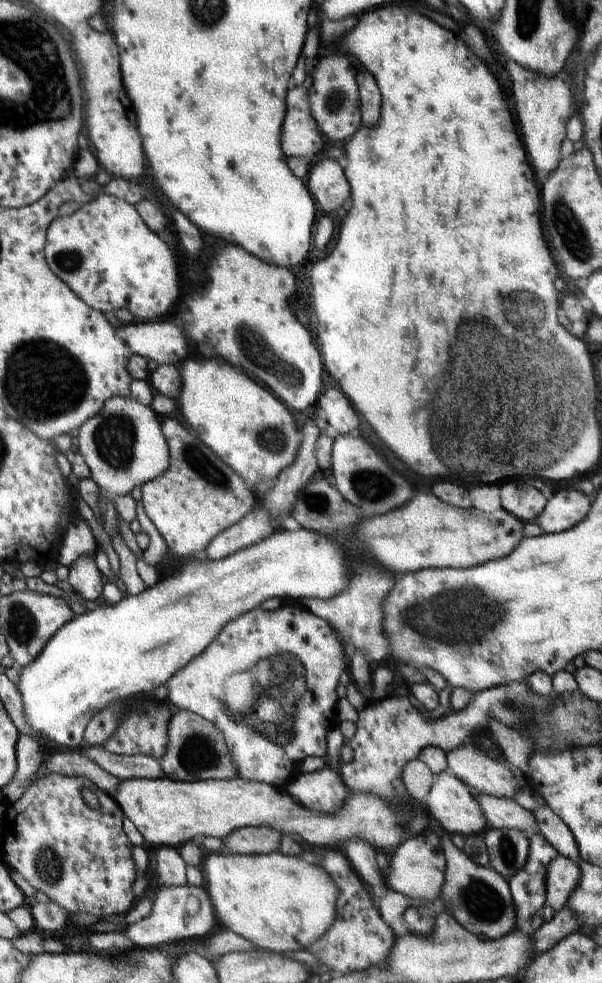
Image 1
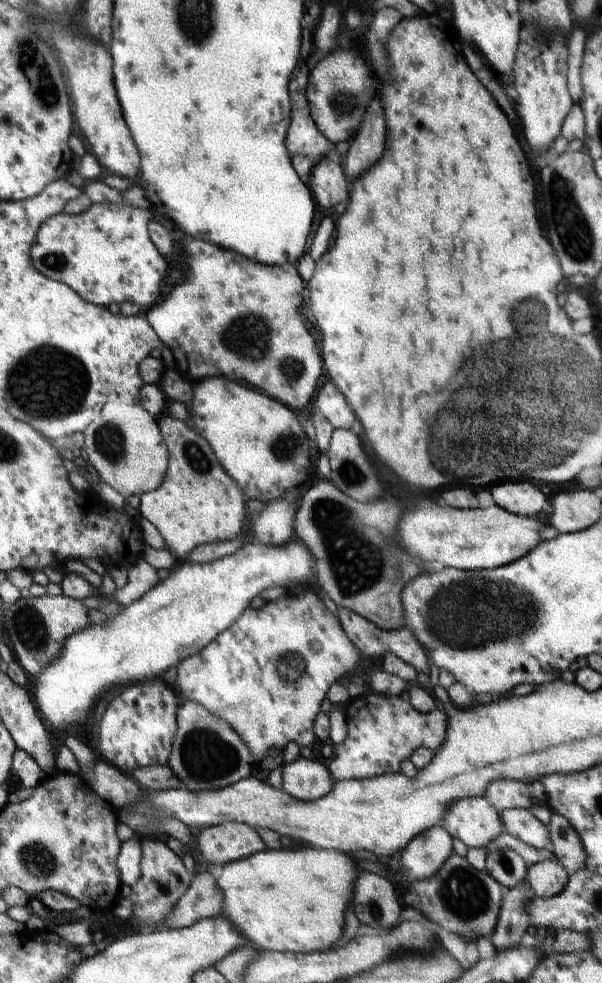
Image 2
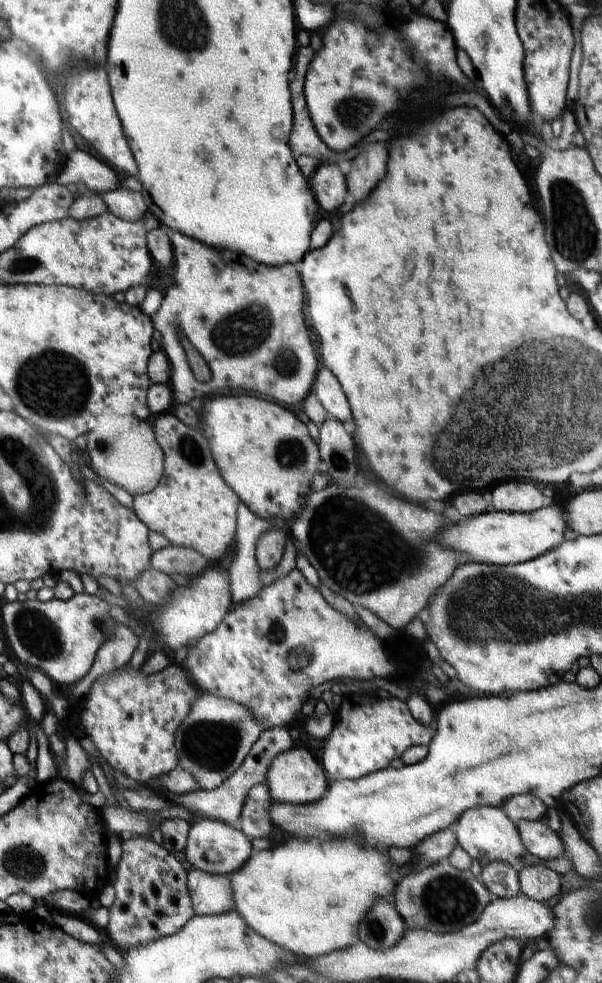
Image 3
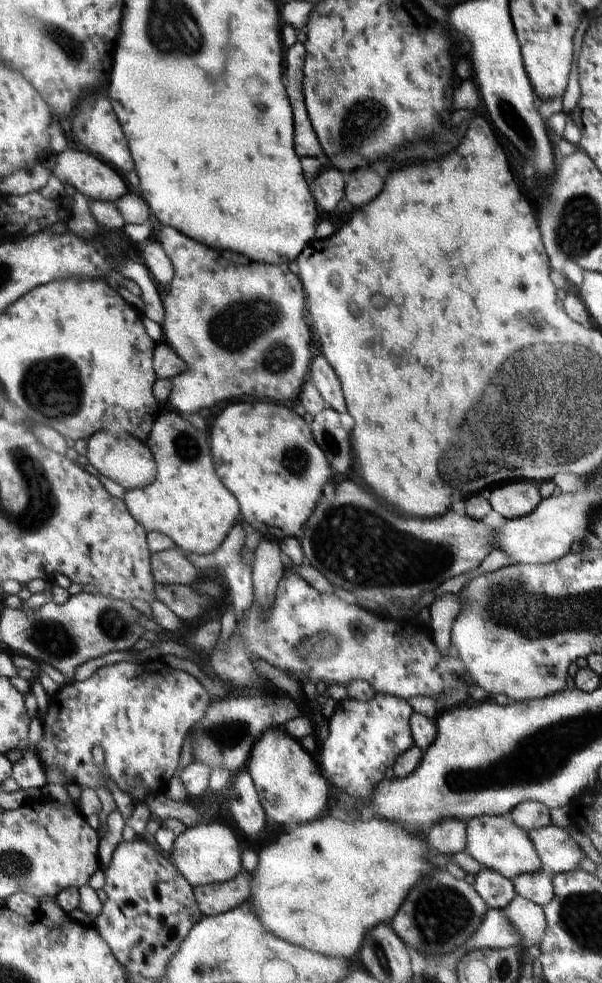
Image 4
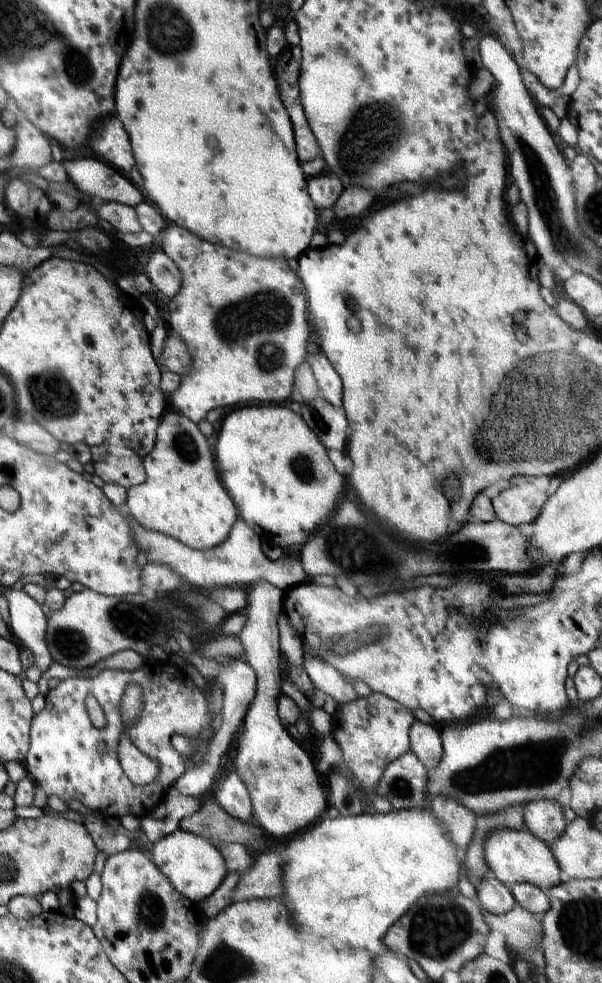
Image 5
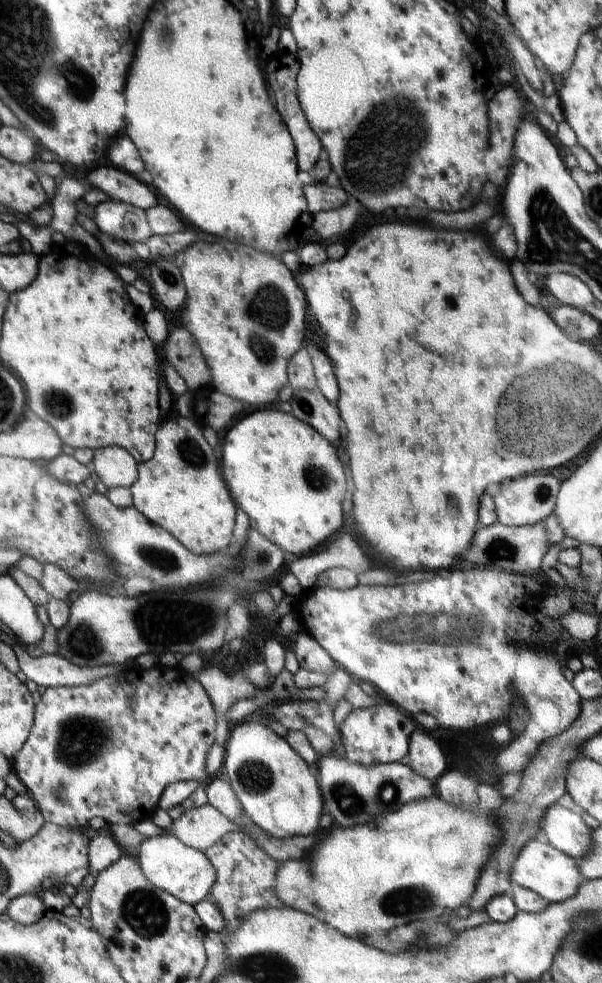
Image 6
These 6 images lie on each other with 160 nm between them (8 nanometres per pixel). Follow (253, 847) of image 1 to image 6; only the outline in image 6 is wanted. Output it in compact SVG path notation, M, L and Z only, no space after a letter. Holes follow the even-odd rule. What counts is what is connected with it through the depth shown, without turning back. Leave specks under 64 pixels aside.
M174 834L145 839L141 843L136 860L142 868L142 872L146 874L146 878L156 888L166 890L174 898L178 898L181 902L186 902L191 906L207 900L210 890L216 882L214 866L210 864L206 854L202 850L195 850L186 846Z

